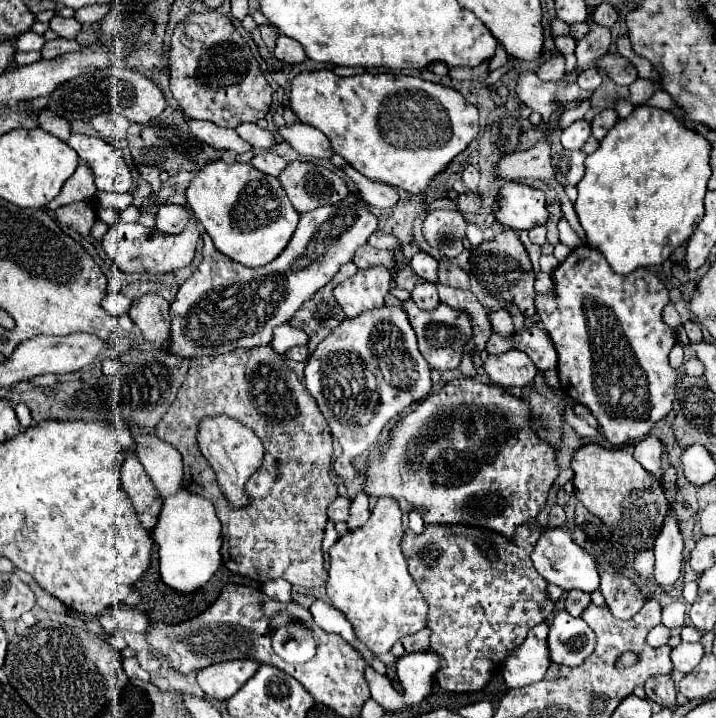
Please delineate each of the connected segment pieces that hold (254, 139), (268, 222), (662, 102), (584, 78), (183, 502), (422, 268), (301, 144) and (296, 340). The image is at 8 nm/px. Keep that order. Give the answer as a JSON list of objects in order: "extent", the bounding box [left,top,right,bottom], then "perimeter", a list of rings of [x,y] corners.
[{"extent":[235,123,277,149],"perimeter":[[[241,123],[235,131],[241,139],[257,149],[271,149],[277,143],[277,139],[267,129],[261,129],[257,123]]]},{"extent":[187,163,299,267],"perimeter":[[[207,163],[187,187],[187,203],[195,211],[195,217],[211,235],[215,247],[229,259],[247,267],[259,267],[271,263],[291,239],[299,213],[287,201],[277,177],[265,175],[249,163]]]},{"extent":[645,91,675,109],"perimeter":[[[655,91],[653,95],[651,95],[651,99],[645,103],[645,105],[651,105],[651,107],[657,107],[657,109],[675,109],[675,105],[673,105],[673,99],[665,93],[665,91]]]},{"extent":[577,69,601,91],"perimeter":[[[587,69],[579,75],[577,79],[577,85],[581,89],[587,89],[587,91],[595,91],[599,85],[601,85],[601,75],[599,75],[599,69]]]},{"extent":[151,489,221,593],"perimeter":[[[185,489],[167,497],[151,537],[159,545],[161,579],[177,593],[193,593],[201,589],[221,567],[221,523],[211,501],[205,497],[193,495]]]},{"extent":[409,251,439,281],"perimeter":[[[419,251],[411,261],[409,261],[409,267],[415,269],[415,273],[419,273],[421,277],[425,277],[427,281],[437,281],[437,267],[439,267],[439,261],[429,255],[429,253],[423,253]]]},{"extent":[279,123,333,159],"perimeter":[[[295,123],[295,125],[285,125],[279,129],[281,137],[291,143],[295,151],[299,151],[305,157],[317,157],[317,159],[331,159],[333,149],[329,139],[315,127]]]},{"extent":[271,323,307,355],"perimeter":[[[289,323],[275,327],[273,339],[271,339],[271,347],[273,347],[277,353],[281,353],[281,355],[287,353],[291,347],[295,347],[295,345],[305,345],[305,343],[307,343],[307,335],[305,335],[301,329],[291,327]]]}]

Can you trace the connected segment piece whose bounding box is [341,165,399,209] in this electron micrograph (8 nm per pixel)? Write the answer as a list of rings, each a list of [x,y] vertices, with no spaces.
[[[343,165],[341,171],[357,185],[359,189],[359,195],[361,199],[371,205],[371,207],[379,207],[379,209],[385,209],[385,207],[395,207],[399,195],[397,195],[397,189],[387,185],[387,183],[379,183],[379,181],[371,181],[367,177],[363,177],[361,173],[357,173],[355,169],[351,169],[351,165]]]

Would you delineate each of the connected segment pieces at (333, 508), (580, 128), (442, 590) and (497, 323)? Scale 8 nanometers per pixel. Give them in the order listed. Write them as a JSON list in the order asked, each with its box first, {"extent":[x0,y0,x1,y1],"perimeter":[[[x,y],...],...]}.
[{"extent":[327,497,351,523],"perimeter":[[[337,497],[335,501],[331,501],[327,507],[329,521],[333,521],[333,523],[347,521],[349,519],[349,505],[351,505],[351,501],[347,497]]]},{"extent":[561,121,591,149],"perimeter":[[[575,121],[573,125],[569,125],[563,133],[561,133],[561,143],[565,149],[581,149],[585,145],[585,141],[591,135],[591,125],[587,121]]]},{"extent":[401,521,555,693],"perimeter":[[[537,521],[521,525],[509,539],[499,533],[487,533],[487,529],[465,525],[427,525],[421,535],[413,531],[405,533],[401,549],[411,577],[429,605],[427,627],[431,629],[431,651],[441,657],[441,669],[435,673],[435,681],[443,689],[453,693],[481,691],[501,667],[503,659],[525,641],[529,629],[551,617],[555,603],[547,599],[547,583],[535,573],[531,563],[531,551],[541,533],[543,529]]]},{"extent":[489,309,513,335],"perimeter":[[[497,309],[497,311],[489,313],[489,321],[497,333],[501,333],[501,335],[513,333],[513,321],[511,321],[511,315],[507,309]]]}]

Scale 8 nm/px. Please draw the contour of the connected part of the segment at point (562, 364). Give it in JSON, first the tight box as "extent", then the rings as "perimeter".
{"extent":[535,247,677,445],"perimeter":[[[591,247],[575,249],[553,273],[553,291],[537,295],[535,307],[545,331],[559,353],[559,381],[565,395],[585,405],[599,421],[603,435],[621,445],[633,439],[635,431],[643,431],[643,417],[663,419],[673,409],[677,371],[669,365],[669,351],[677,343],[675,331],[663,323],[661,311],[669,303],[665,285],[649,271],[637,269],[631,275],[617,275],[603,255]]]}

